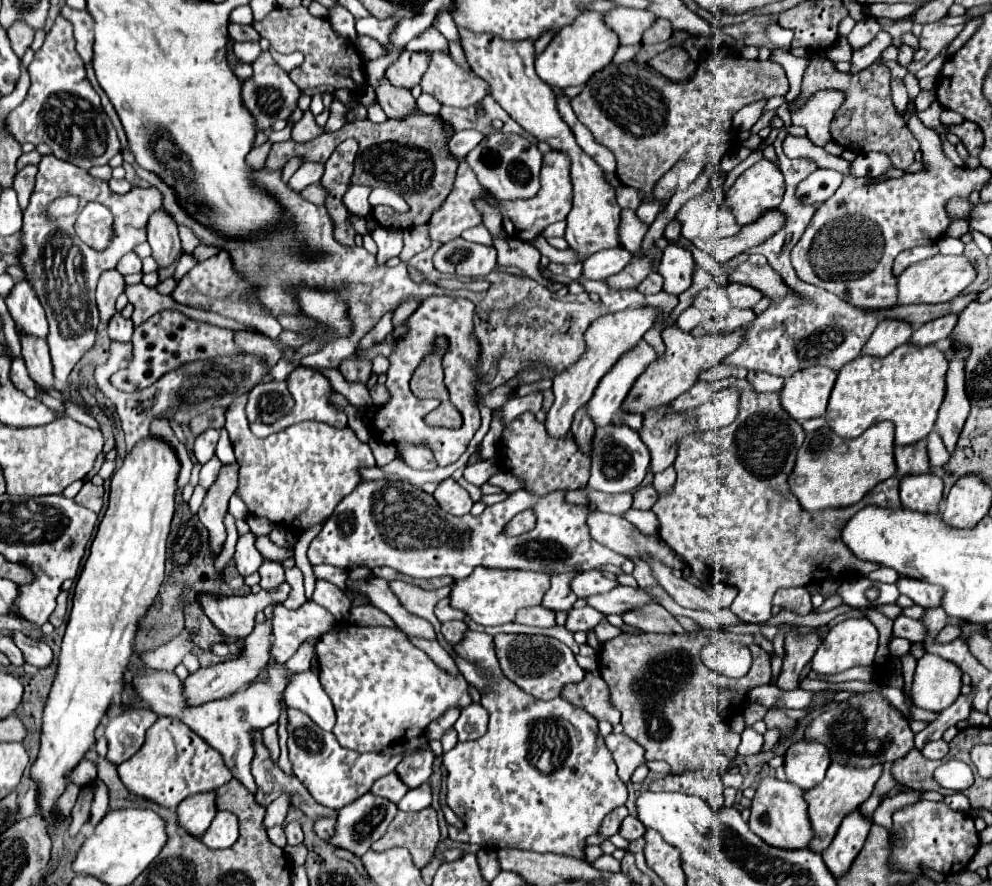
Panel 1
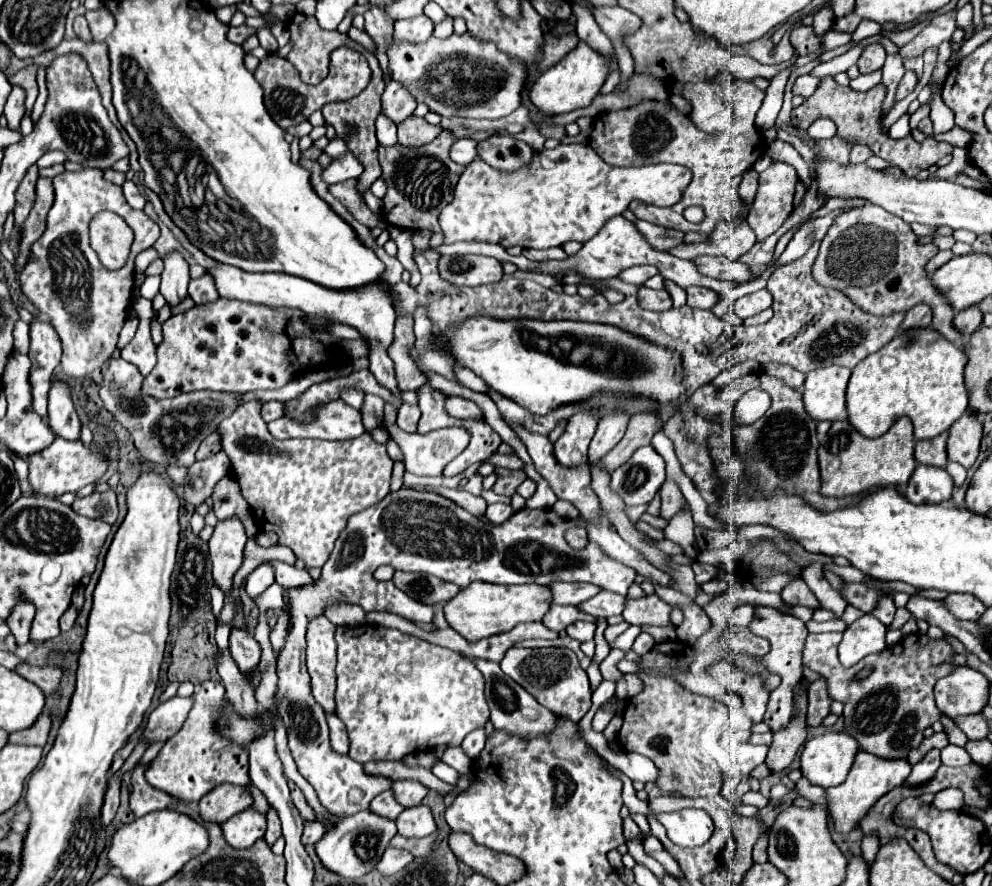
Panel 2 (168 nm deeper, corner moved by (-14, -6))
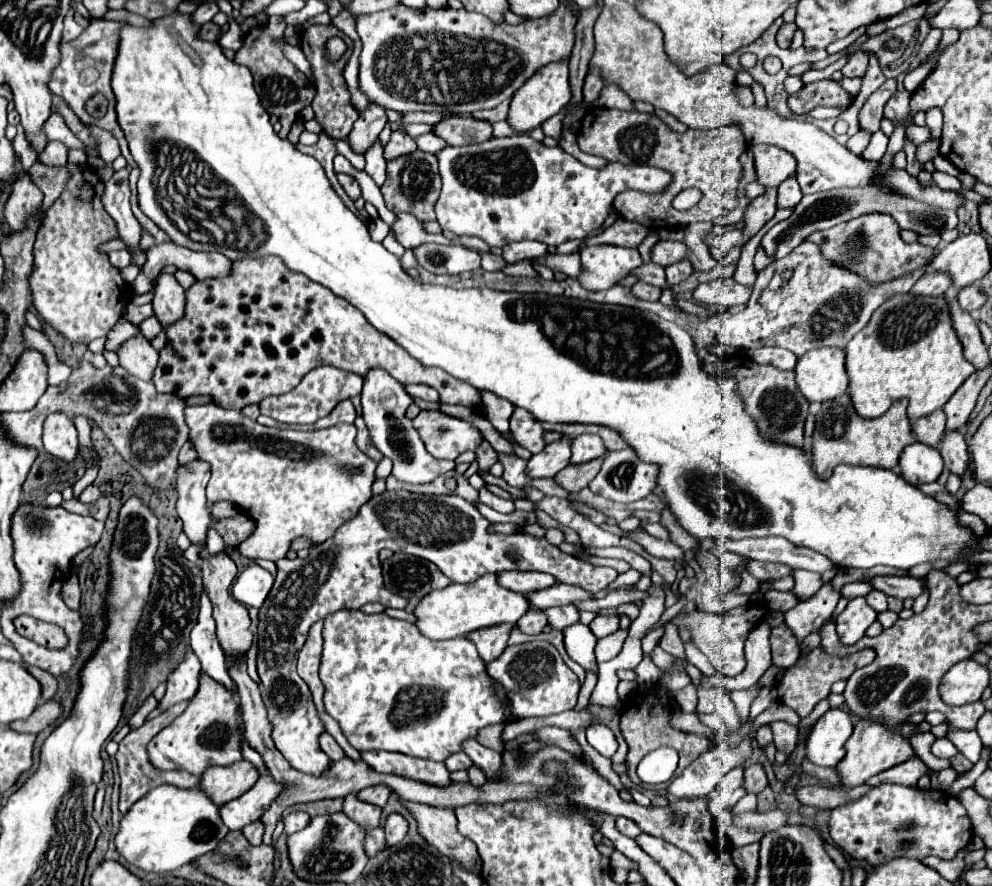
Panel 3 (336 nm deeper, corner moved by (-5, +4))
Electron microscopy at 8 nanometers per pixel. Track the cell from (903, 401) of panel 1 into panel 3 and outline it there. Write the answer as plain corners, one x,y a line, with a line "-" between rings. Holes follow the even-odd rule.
911,293
891,295
847,343
845,351
851,401
855,411
867,419
883,415
893,401
903,397
909,399
909,419
925,417
943,407
975,371
963,357
963,347
943,297
917,297

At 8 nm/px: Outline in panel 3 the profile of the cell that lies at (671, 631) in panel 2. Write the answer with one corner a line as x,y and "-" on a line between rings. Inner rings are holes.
529,611
525,613
519,623
517,623
517,629
521,633
527,633
527,635
539,635
543,631
543,615
541,613
535,613
535,611

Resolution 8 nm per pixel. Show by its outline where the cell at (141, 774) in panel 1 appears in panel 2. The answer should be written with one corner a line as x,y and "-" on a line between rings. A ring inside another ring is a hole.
202,681
196,695
194,707
188,713
182,729
164,743
158,757
146,769
146,781
152,787
172,795
178,801
188,805
196,805
208,791
222,783
232,785
248,785
248,751
244,747
236,747
236,743
228,743
228,739
220,737
214,727
214,713
220,709
224,699
224,685
218,681

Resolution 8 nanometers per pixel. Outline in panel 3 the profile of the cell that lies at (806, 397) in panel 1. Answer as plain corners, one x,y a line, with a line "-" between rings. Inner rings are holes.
837,347
811,349
807,355
799,357
795,373
799,391
811,403
823,403
831,397
839,397
849,387
845,351

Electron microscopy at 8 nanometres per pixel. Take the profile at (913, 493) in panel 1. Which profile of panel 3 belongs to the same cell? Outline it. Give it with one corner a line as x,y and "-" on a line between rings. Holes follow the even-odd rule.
913,443
903,449
899,459
899,469
901,477
911,485
931,483
937,481
937,477
941,475
943,459
939,449
923,443

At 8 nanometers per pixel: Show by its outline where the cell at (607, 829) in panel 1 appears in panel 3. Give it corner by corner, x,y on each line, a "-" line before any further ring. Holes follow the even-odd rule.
617,817
617,829
619,829
623,835
631,837
631,839
635,839
635,837
641,833
641,829
639,829
631,819
625,819
625,817

